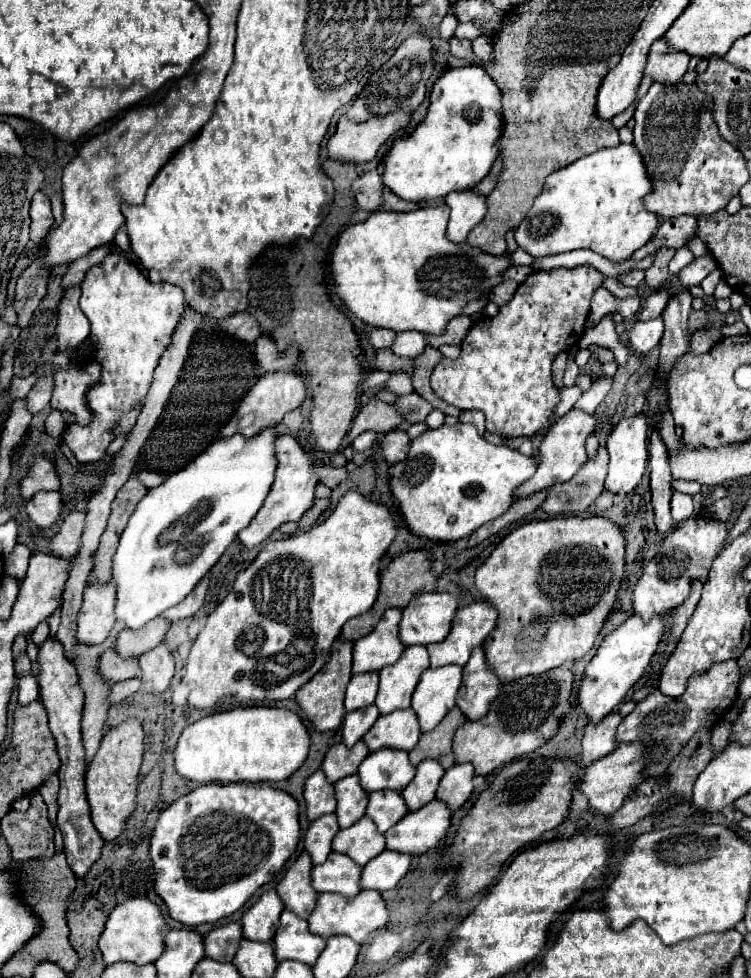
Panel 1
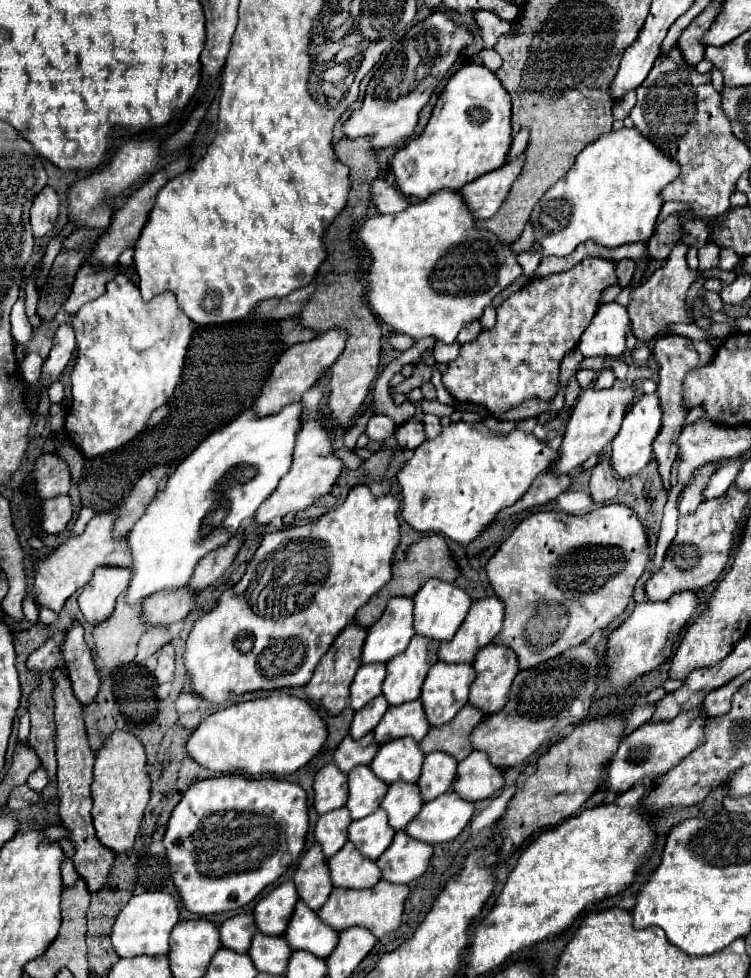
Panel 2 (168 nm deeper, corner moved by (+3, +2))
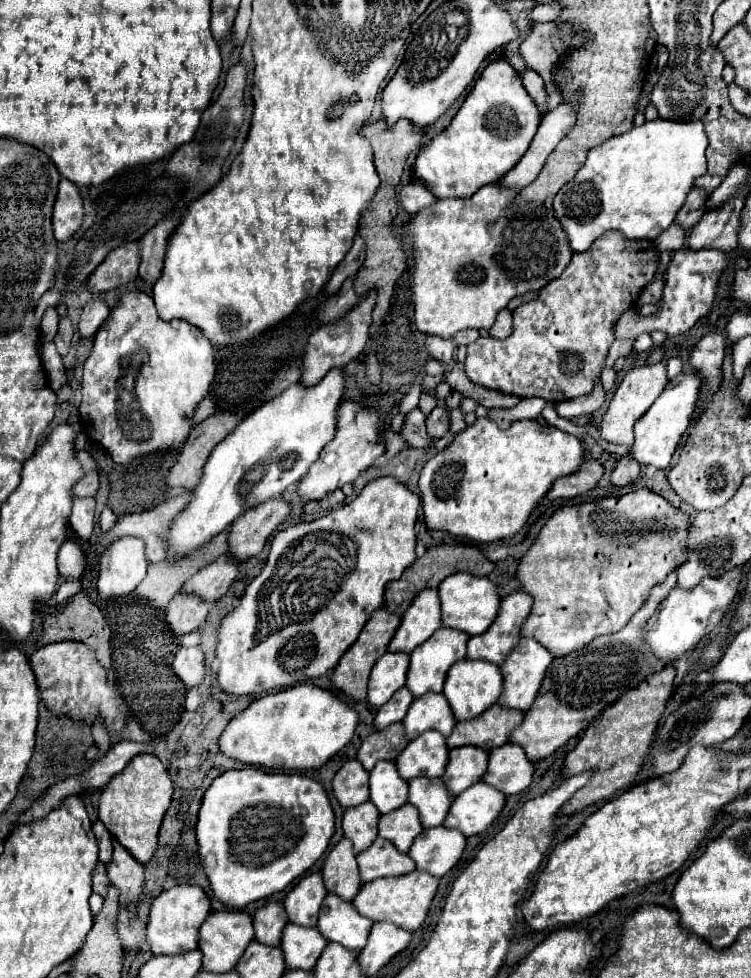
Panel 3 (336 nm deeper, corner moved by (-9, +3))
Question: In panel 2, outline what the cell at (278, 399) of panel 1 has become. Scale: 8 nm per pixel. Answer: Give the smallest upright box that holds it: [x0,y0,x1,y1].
[251,330,345,416]

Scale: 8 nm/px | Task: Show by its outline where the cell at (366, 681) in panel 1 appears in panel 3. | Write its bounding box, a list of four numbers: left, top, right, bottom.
[367,653,409,707]

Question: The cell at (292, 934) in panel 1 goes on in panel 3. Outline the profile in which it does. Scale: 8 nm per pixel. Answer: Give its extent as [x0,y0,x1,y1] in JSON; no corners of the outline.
[317,895,373,951]

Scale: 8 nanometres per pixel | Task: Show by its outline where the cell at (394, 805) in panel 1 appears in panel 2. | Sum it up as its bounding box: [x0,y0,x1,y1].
[381,782,423,830]

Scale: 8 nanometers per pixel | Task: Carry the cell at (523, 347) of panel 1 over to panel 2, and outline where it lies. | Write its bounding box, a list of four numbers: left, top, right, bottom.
[441,258,617,416]

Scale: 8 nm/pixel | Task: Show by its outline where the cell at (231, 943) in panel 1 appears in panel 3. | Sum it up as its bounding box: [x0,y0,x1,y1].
[253,903,287,947]

